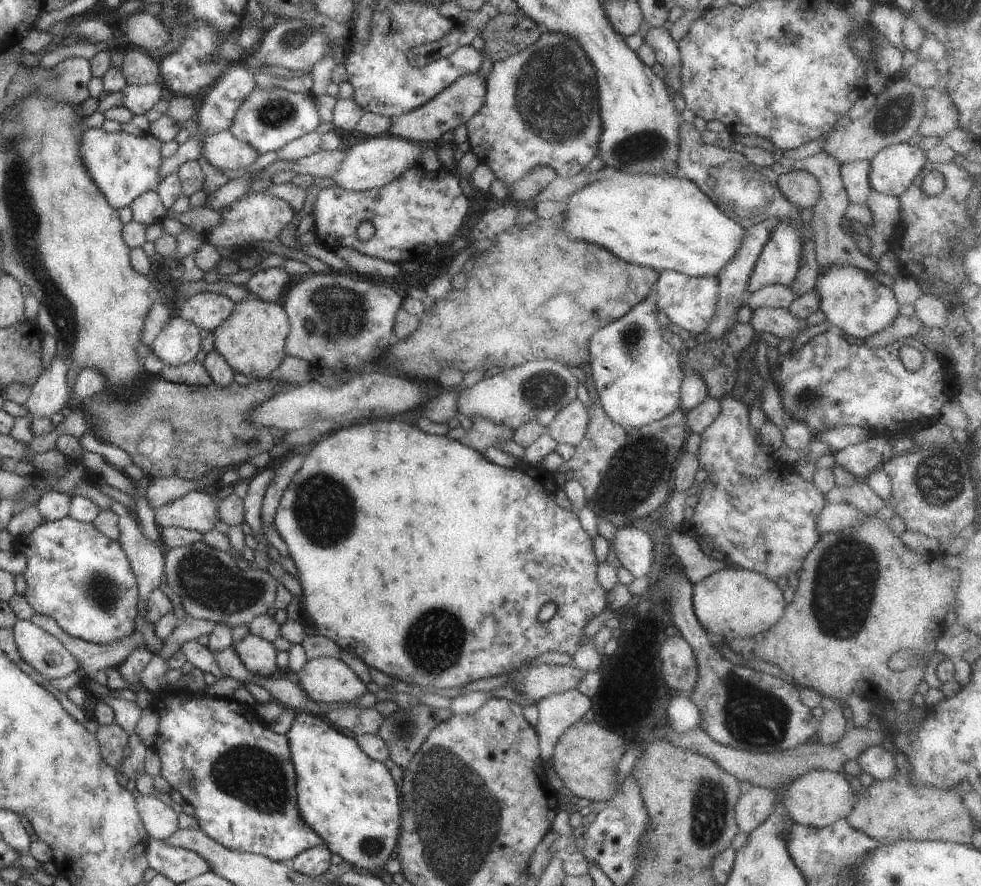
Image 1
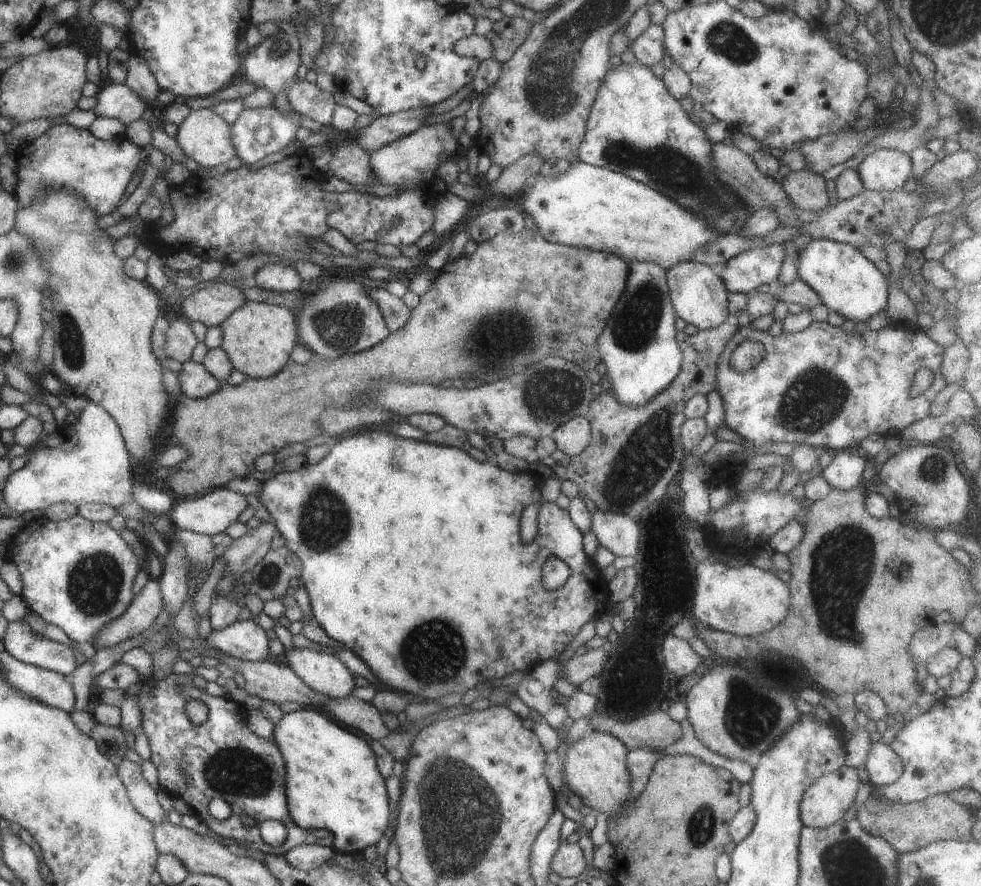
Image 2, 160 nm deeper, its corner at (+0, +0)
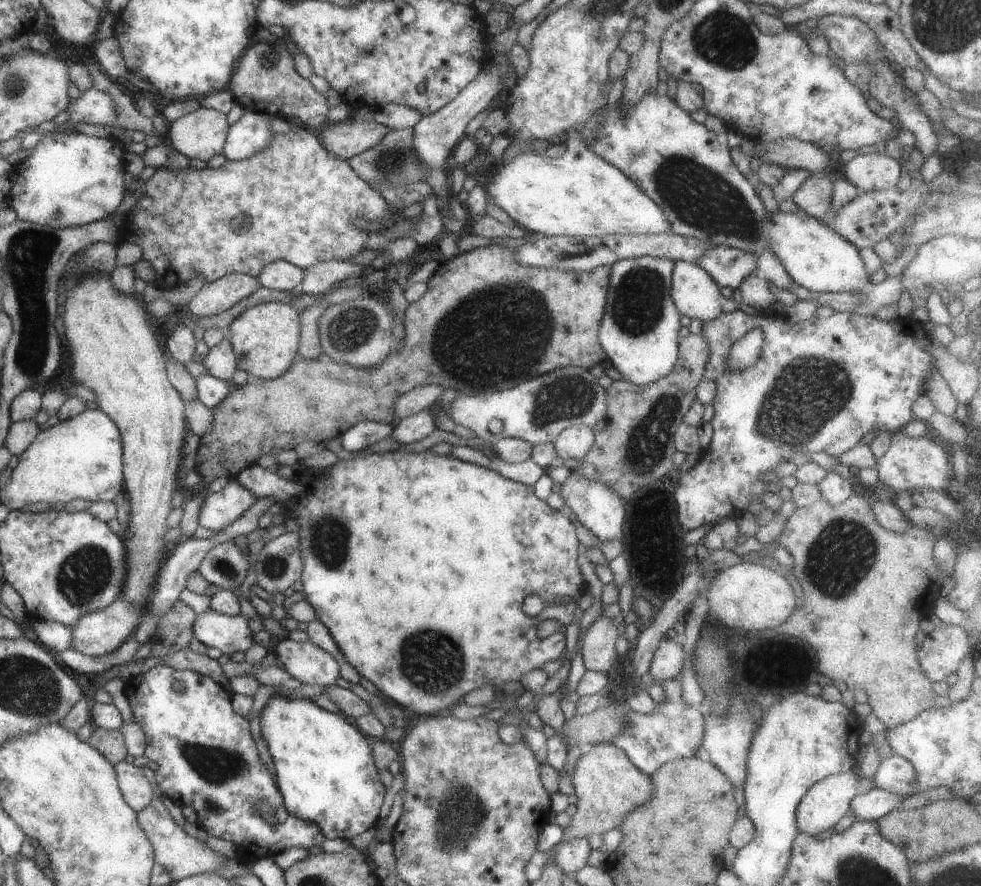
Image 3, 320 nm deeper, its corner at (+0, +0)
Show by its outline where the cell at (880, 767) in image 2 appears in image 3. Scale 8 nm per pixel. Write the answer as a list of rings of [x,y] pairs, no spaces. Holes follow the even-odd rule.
[[[898,754],[886,756],[879,761],[871,780],[873,786],[898,795],[907,795],[914,781],[911,763]]]

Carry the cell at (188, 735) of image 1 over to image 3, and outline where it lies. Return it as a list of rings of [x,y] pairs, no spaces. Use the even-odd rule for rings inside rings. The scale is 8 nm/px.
[[[164,665],[151,667],[140,674],[141,680],[130,677],[131,692],[127,702],[133,719],[144,734],[143,756],[149,761],[154,778],[163,796],[175,798],[179,804],[191,806],[195,810],[196,823],[209,836],[233,842],[238,847],[259,846],[269,854],[282,851],[285,847],[309,847],[318,845],[324,839],[321,829],[314,823],[289,814],[282,806],[281,797],[271,775],[260,761],[254,740],[249,732],[249,721],[235,713],[230,706],[231,693],[211,678],[184,669],[175,671]],[[173,682],[181,682],[181,692],[171,689]],[[265,803],[275,811],[275,824],[265,822],[254,806]]]

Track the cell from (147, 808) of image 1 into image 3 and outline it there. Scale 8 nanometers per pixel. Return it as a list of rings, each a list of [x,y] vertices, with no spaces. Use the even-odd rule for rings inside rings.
[[[130,759],[119,761],[117,764],[112,765],[112,767],[119,792],[125,804],[135,812],[141,810],[141,807],[147,806],[154,794],[152,786],[141,773],[141,768],[133,765]]]

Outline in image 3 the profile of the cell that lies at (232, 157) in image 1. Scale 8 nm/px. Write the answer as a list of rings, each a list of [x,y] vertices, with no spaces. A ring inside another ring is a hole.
[[[199,106],[167,124],[166,143],[189,159],[206,161],[221,152],[228,125],[226,114]]]

